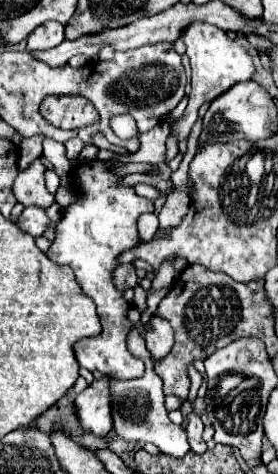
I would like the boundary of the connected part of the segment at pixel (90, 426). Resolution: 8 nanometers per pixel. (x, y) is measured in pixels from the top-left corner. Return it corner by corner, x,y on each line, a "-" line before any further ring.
108,377
102,381
94,381
86,391
76,395
74,407
80,427
86,433
92,433
96,437
106,437
112,429

